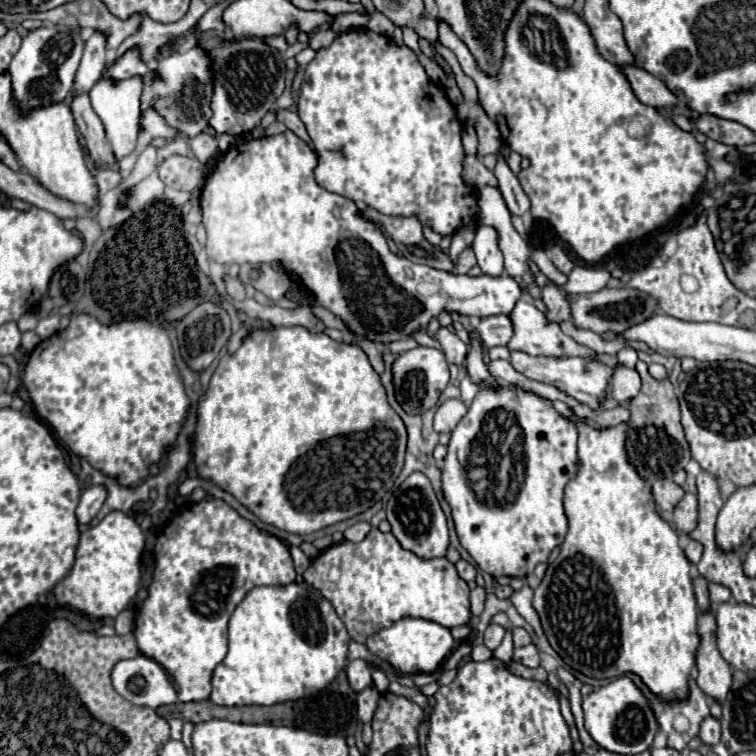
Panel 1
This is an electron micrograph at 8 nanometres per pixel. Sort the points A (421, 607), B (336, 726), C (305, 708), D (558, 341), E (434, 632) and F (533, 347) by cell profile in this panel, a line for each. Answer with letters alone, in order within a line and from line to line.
A
B C
D F
E

